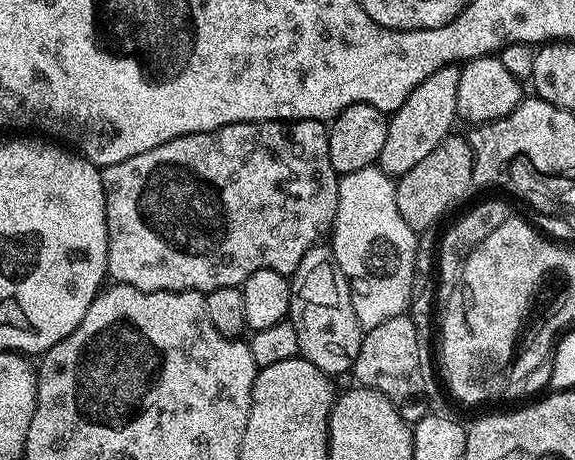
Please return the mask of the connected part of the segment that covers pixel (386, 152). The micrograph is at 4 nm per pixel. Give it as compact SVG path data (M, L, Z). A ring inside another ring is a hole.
M458 65L445 66L433 72L421 84L409 92L405 104L390 115L385 136L385 148L381 148L381 156L377 163L379 169L392 176L409 172L420 160L425 160L437 144L452 133L451 125L457 122L459 109L457 108L457 84L459 83L460 67Z

